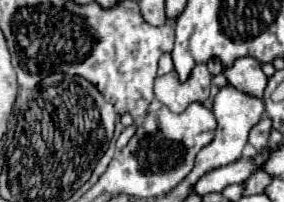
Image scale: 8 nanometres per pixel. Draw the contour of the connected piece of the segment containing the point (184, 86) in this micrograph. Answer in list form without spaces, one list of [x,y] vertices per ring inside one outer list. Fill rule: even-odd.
[[[197,64],[187,80],[179,80],[173,70],[155,78],[155,98],[171,112],[183,112],[191,102],[205,102],[211,88],[211,74],[205,64]]]

